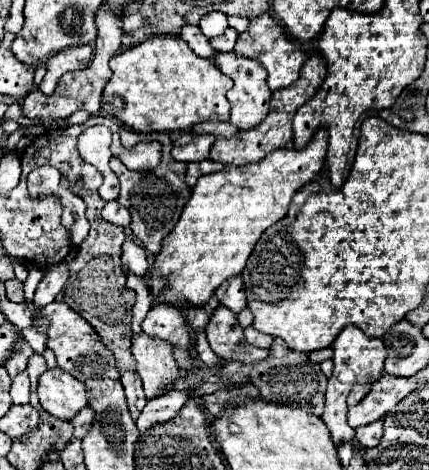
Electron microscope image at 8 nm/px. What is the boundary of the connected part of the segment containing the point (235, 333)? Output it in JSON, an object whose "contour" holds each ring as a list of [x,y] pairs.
{"contour":[[[227,307],[215,309],[209,325],[205,327],[205,335],[211,349],[225,361],[241,361],[243,365],[249,365],[269,357],[269,349],[247,343],[237,315],[231,313]]]}

